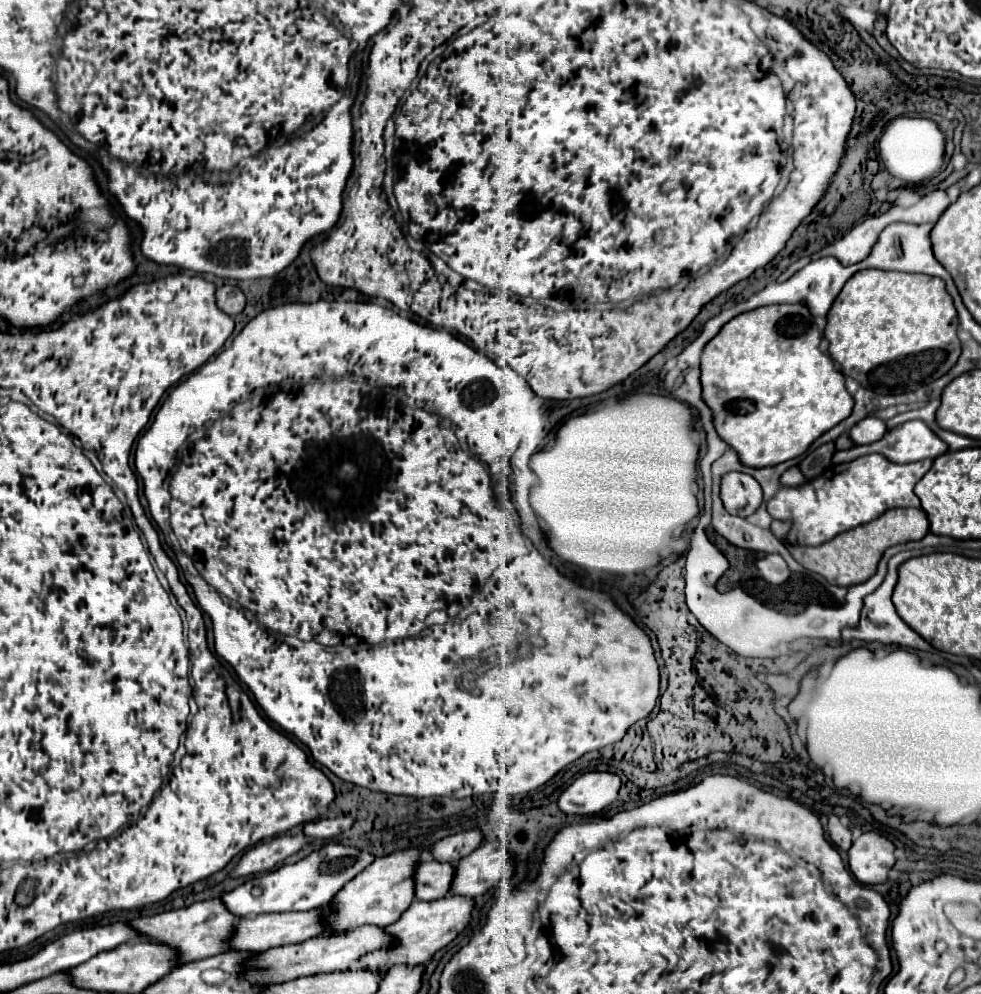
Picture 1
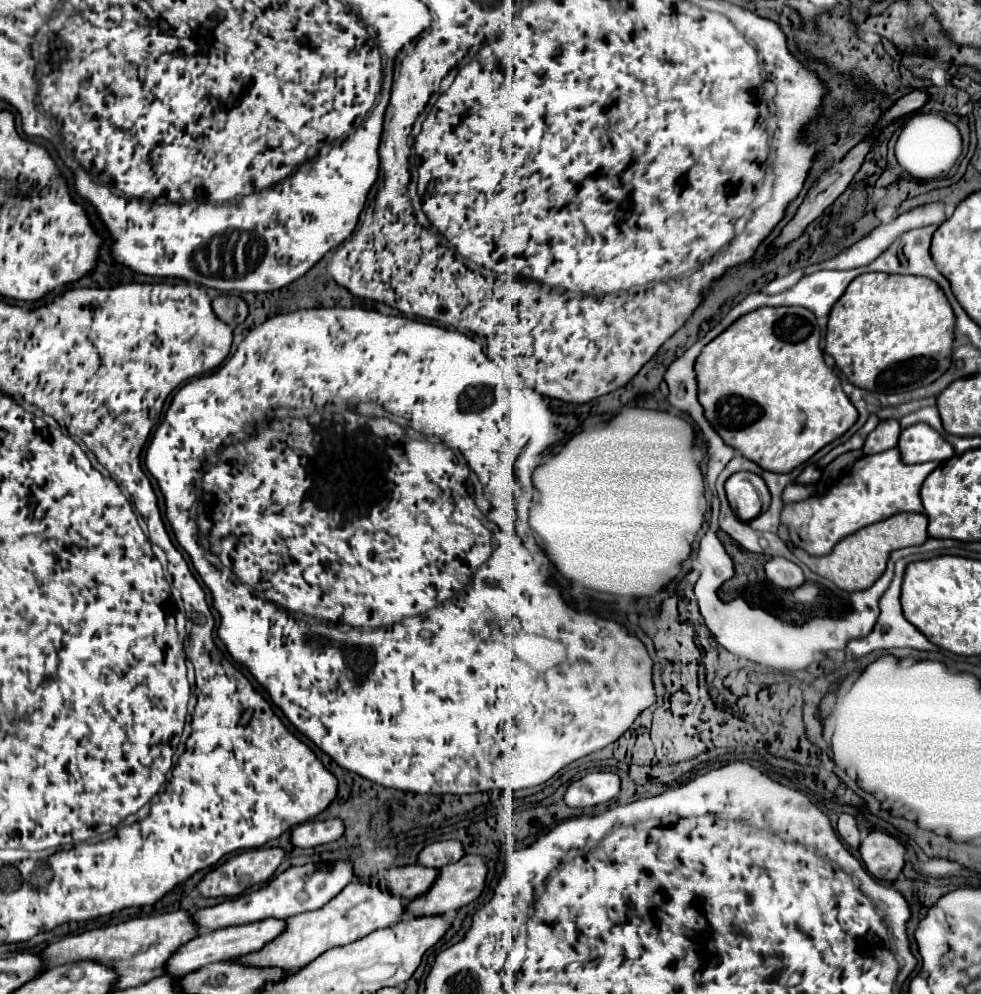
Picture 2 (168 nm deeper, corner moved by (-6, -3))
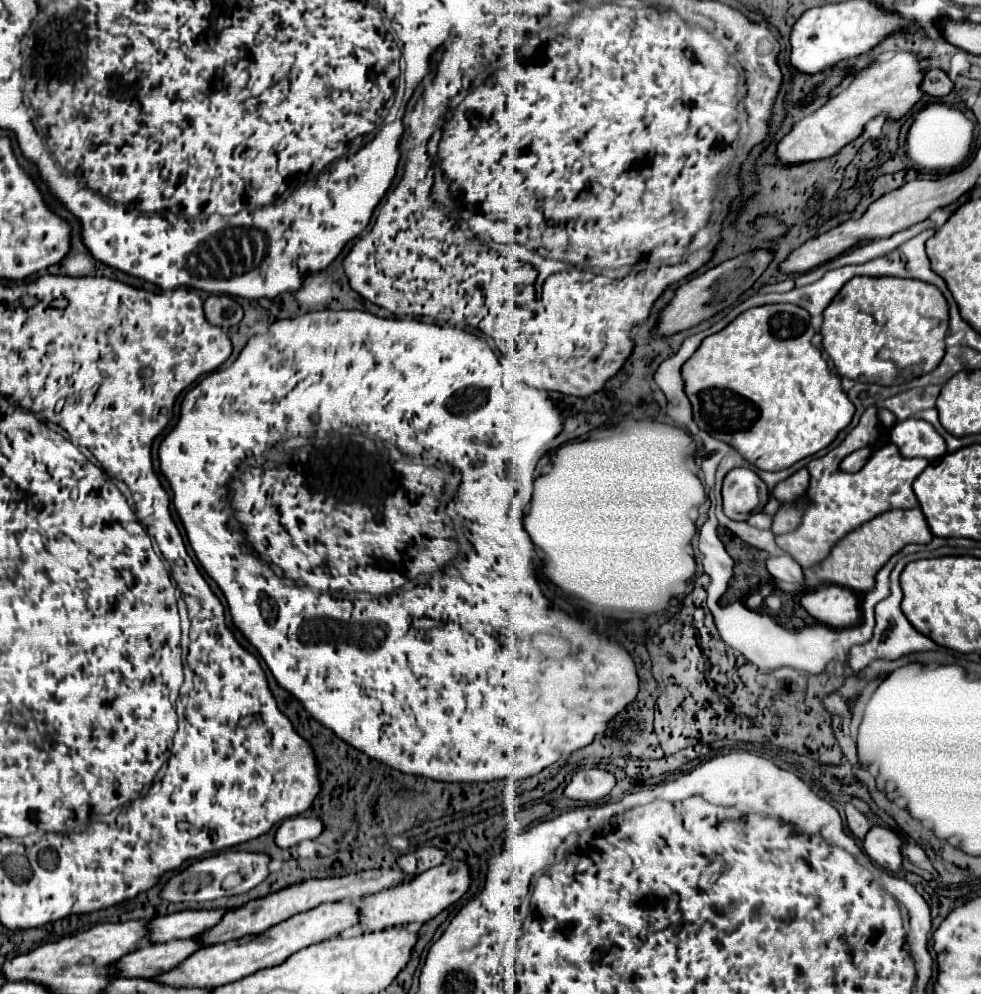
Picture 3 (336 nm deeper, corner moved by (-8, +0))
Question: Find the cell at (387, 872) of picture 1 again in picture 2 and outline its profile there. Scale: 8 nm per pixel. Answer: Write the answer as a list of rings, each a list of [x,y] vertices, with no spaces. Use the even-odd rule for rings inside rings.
[[[355,879],[341,893],[337,893],[327,905],[323,905],[323,909],[287,917],[285,919],[287,933],[283,933],[283,937],[269,941],[261,949],[261,953],[247,953],[247,957],[237,957],[237,961],[247,967],[277,967],[277,969],[295,971],[331,947],[353,943],[375,929],[395,925],[403,915],[403,911],[405,911],[405,903],[399,897],[385,893],[375,885],[369,885],[369,883],[365,885],[363,879]]]

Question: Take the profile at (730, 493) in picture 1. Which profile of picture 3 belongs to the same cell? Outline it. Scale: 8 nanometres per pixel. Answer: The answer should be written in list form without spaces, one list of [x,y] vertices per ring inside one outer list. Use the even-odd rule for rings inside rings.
[[[733,468],[723,482],[723,512],[725,516],[735,518],[737,514],[751,514],[755,510],[761,510],[769,500],[769,488],[765,482],[749,468]]]

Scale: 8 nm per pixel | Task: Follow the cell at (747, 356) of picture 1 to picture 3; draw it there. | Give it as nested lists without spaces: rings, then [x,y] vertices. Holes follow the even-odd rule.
[[[795,304],[749,308],[721,332],[703,340],[693,358],[683,366],[685,392],[693,404],[693,416],[699,428],[731,444],[747,462],[753,462],[761,470],[785,470],[827,448],[851,424],[855,414],[855,406],[841,388],[841,378],[829,370],[819,348],[811,342],[815,330],[809,320],[809,312]]]

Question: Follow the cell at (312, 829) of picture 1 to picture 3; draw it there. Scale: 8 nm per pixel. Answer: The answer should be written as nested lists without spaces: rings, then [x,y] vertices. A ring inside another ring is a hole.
[[[295,816],[285,820],[275,834],[275,842],[279,848],[297,846],[301,840],[315,840],[325,830],[325,824],[319,818]]]

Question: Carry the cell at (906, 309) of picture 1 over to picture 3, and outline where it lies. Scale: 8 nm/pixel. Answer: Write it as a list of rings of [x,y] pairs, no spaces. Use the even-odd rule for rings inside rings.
[[[855,276],[833,298],[823,312],[823,348],[835,362],[837,374],[855,382],[897,386],[933,372],[945,356],[945,338],[949,332],[949,306],[941,290],[929,282],[895,276]]]

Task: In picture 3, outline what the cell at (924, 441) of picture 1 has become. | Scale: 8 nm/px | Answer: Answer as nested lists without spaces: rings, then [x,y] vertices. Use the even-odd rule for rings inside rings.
[[[909,418],[905,422],[897,422],[889,430],[889,440],[899,446],[905,458],[927,458],[937,460],[947,454],[945,440],[935,432],[935,428],[917,418]]]

